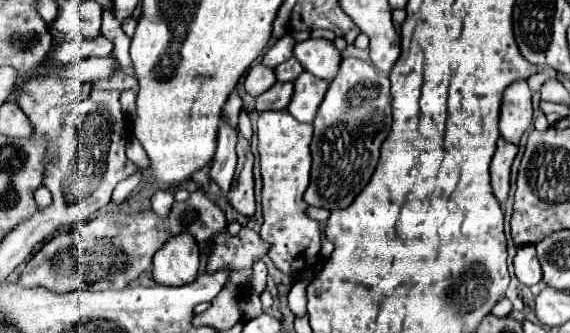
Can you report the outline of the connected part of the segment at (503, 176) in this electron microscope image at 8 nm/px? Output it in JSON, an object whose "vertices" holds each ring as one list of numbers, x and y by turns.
{"vertices":[[499,138,497,140,497,150,491,160,491,184,493,192,499,202,505,202,507,192,509,192,509,172,511,172,511,162,517,154,517,144]]}

